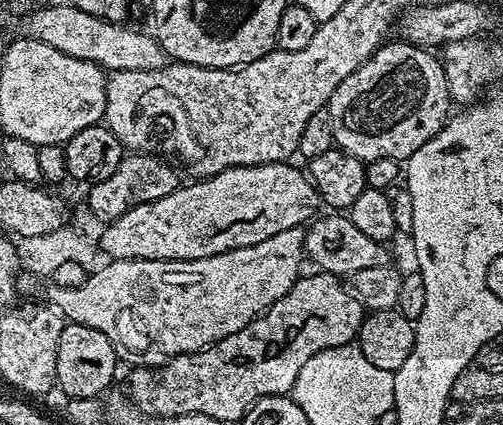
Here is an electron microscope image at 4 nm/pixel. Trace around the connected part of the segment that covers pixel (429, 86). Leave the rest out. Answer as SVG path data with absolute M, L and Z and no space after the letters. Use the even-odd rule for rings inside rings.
M398 42L384 43L376 49L373 57L369 57L369 61L365 61L353 73L349 73L349 77L345 77L341 85L337 85L329 104L333 117L335 147L362 159L364 164L377 161L377 157L407 160L413 153L417 153L417 149L421 149L421 145L425 145L425 141L432 139L443 128L453 107L447 74L440 56L413 43Z

